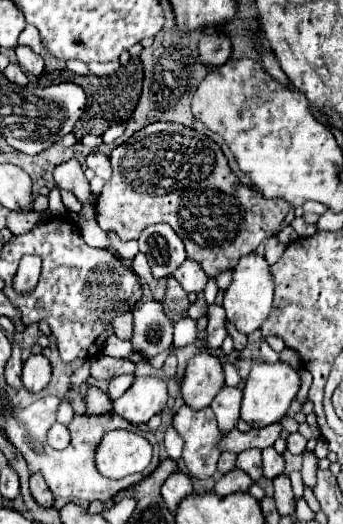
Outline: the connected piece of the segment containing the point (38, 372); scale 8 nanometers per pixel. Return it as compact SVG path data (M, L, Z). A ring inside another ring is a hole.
M33 354L23 366L23 386L25 390L39 394L51 380L51 364L43 354Z

